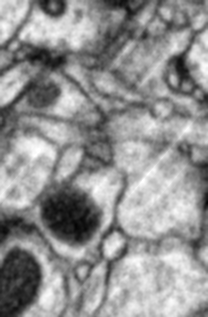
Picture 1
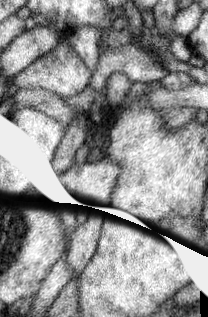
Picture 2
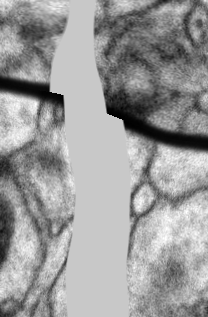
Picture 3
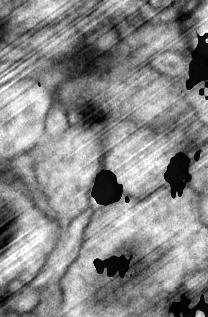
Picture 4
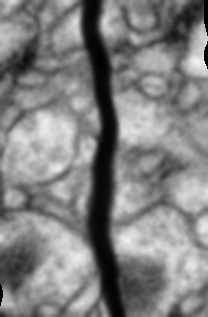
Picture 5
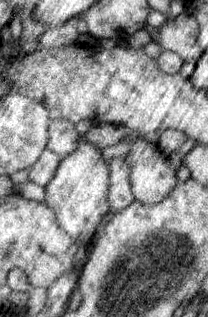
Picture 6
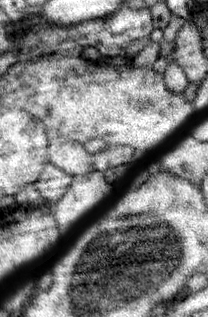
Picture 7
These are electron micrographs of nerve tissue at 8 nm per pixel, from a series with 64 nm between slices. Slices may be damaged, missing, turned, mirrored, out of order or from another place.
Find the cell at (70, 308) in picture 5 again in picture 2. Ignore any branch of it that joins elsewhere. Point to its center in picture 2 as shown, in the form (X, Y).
(84, 246)

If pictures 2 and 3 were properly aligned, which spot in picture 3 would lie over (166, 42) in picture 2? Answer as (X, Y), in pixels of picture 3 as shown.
(200, 51)

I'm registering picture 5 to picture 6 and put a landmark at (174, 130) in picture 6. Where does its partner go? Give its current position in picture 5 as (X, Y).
(149, 154)

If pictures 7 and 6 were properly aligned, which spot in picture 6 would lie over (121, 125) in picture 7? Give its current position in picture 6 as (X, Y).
(114, 106)

